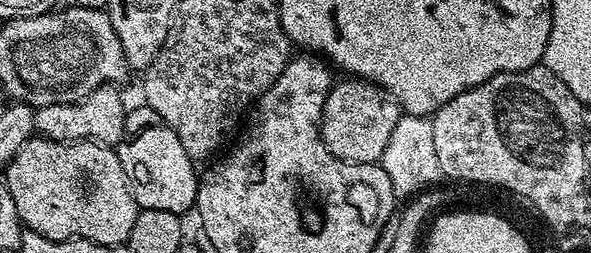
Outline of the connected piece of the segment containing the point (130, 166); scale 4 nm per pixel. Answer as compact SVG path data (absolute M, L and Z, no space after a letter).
M139 105L139 108L128 110L125 129L121 141L117 144L121 169L131 185L135 204L140 209L165 209L165 213L186 216L187 210L195 207L199 195L200 176L195 176L196 160L185 153L181 137L165 125L165 121L152 107Z

